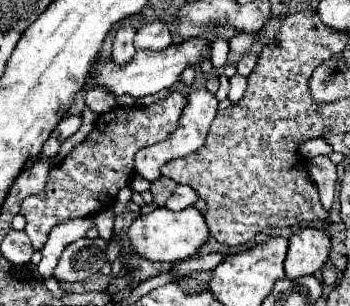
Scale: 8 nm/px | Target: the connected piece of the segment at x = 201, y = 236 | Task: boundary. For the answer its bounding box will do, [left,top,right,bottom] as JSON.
[129,207,209,263]

